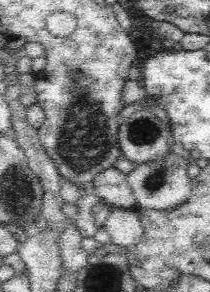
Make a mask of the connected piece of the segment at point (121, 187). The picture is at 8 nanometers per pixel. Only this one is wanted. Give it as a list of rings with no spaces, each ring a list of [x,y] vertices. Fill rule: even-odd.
[[[114,168],[104,170],[94,177],[90,189],[106,205],[115,208],[135,208],[137,205],[128,187],[127,176]]]

